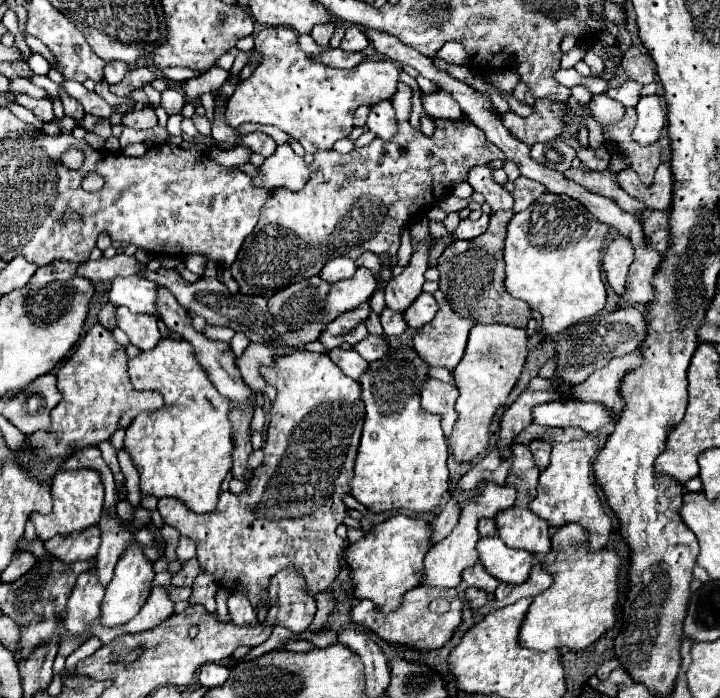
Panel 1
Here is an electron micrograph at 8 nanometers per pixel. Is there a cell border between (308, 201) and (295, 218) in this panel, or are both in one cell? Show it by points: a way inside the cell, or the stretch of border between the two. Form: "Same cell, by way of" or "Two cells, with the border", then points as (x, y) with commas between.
Same cell, by way of (302, 210)

